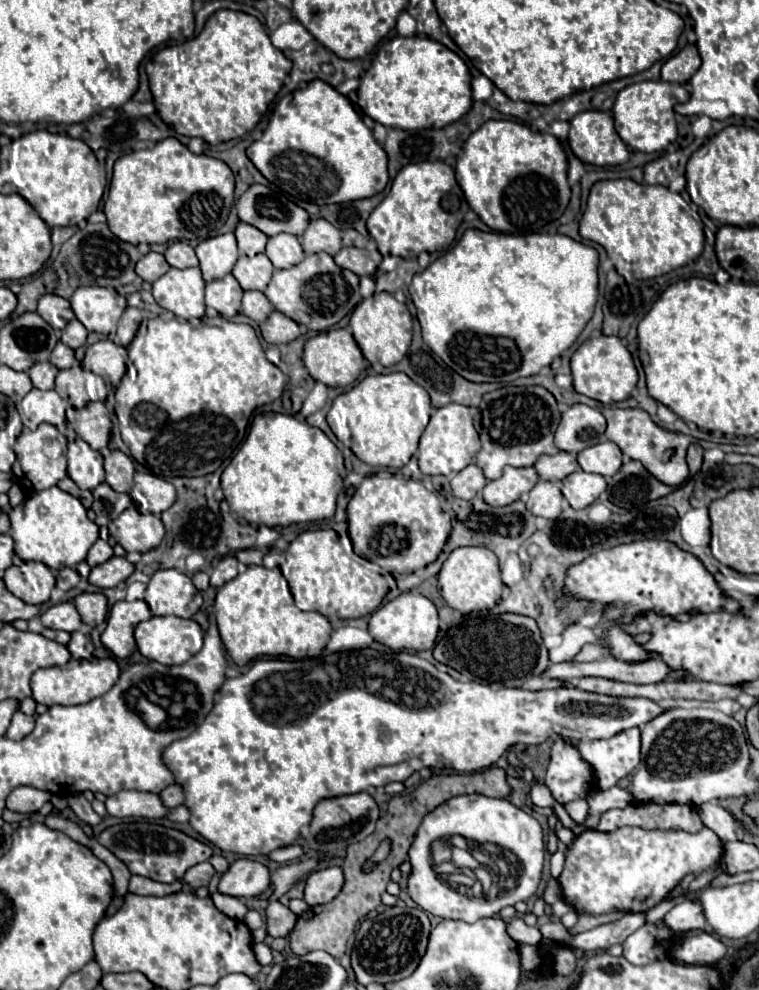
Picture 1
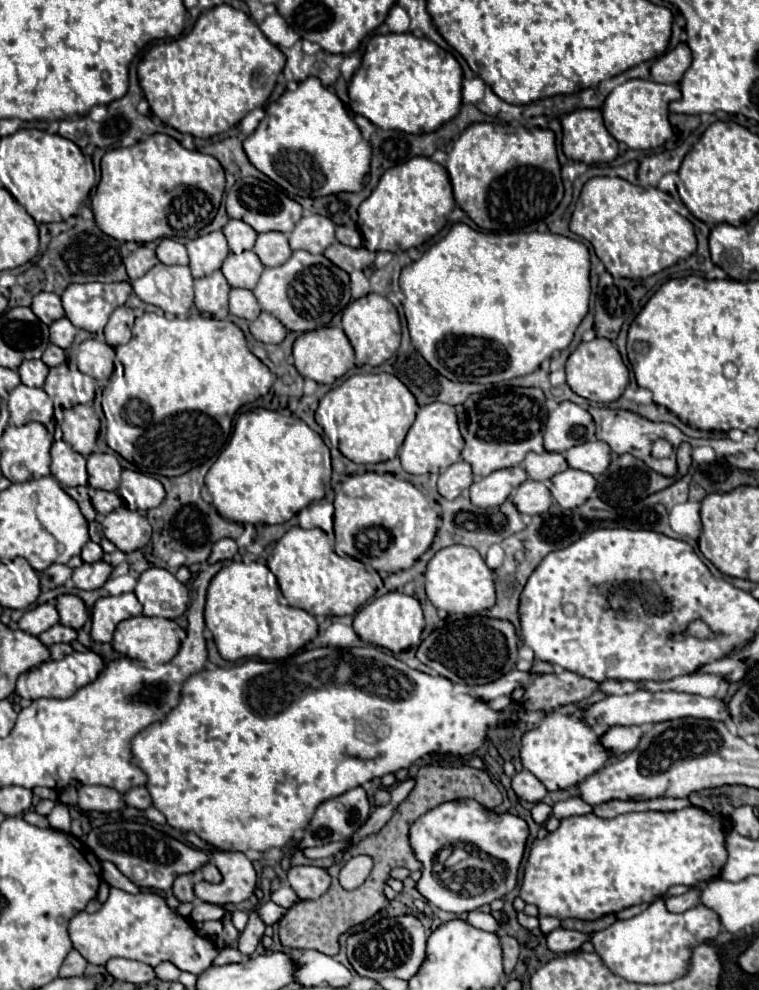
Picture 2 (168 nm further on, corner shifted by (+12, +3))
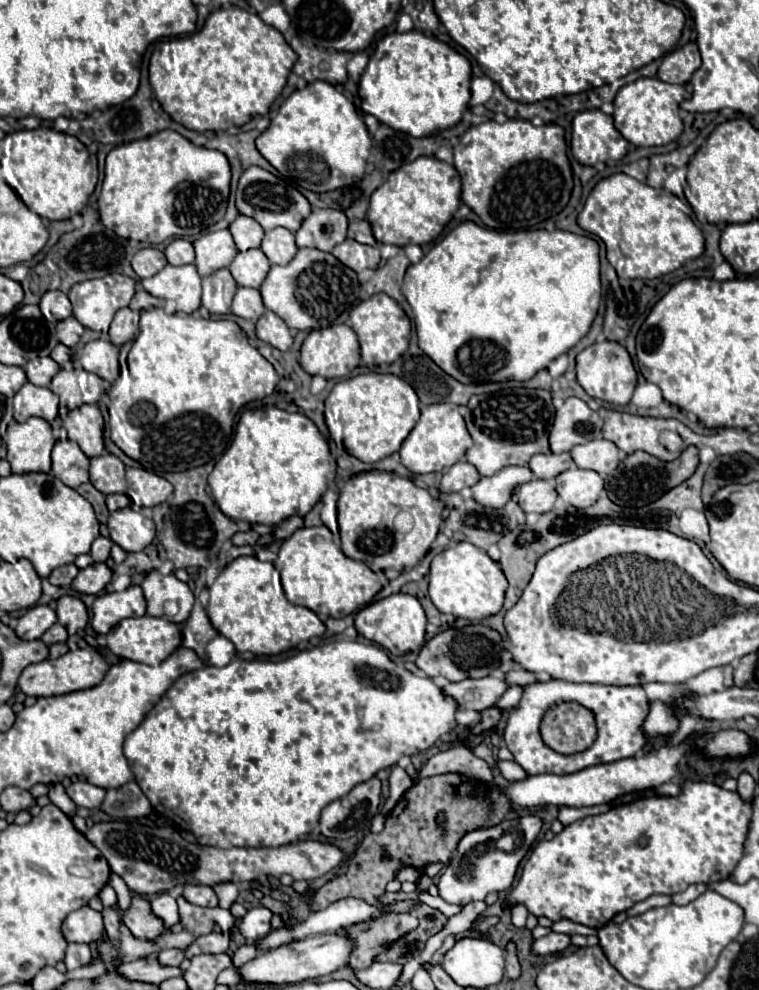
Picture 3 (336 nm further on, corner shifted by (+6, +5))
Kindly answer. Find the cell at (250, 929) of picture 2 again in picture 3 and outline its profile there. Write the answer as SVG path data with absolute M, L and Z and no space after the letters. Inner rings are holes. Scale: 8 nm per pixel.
M244 944L244 946L240 946L240 948L236 950L236 954L232 956L232 962L234 962L234 966L236 966L236 968L240 968L240 966L244 966L246 962L254 960L254 958L256 958L256 954L258 954L258 950L256 950L254 946Z

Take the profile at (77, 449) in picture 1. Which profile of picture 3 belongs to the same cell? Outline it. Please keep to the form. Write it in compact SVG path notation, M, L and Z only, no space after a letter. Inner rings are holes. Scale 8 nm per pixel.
M60 438L52 450L52 472L66 486L78 488L80 484L88 482L88 456L76 442Z

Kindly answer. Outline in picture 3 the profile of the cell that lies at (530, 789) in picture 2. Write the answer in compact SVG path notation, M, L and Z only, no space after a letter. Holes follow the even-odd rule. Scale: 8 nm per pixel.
M498 760L498 770L500 774L508 780L508 782L518 782L518 780L524 780L528 774L522 770L522 766L518 766L516 762L512 760Z

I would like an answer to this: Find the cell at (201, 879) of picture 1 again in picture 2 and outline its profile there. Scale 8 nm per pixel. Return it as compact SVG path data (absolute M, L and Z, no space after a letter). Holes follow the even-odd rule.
M184 874L184 876L178 876L174 880L174 896L180 900L180 902L192 902L196 896L192 892L194 888L194 874Z

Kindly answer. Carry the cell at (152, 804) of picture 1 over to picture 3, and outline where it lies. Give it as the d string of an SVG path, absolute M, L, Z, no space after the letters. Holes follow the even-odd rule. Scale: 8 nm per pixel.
M74 782L66 788L66 794L72 798L72 802L76 806L84 806L84 808L90 808L90 810L96 810L104 796L106 796L106 790L104 788L98 788L98 786L92 786L88 782Z

